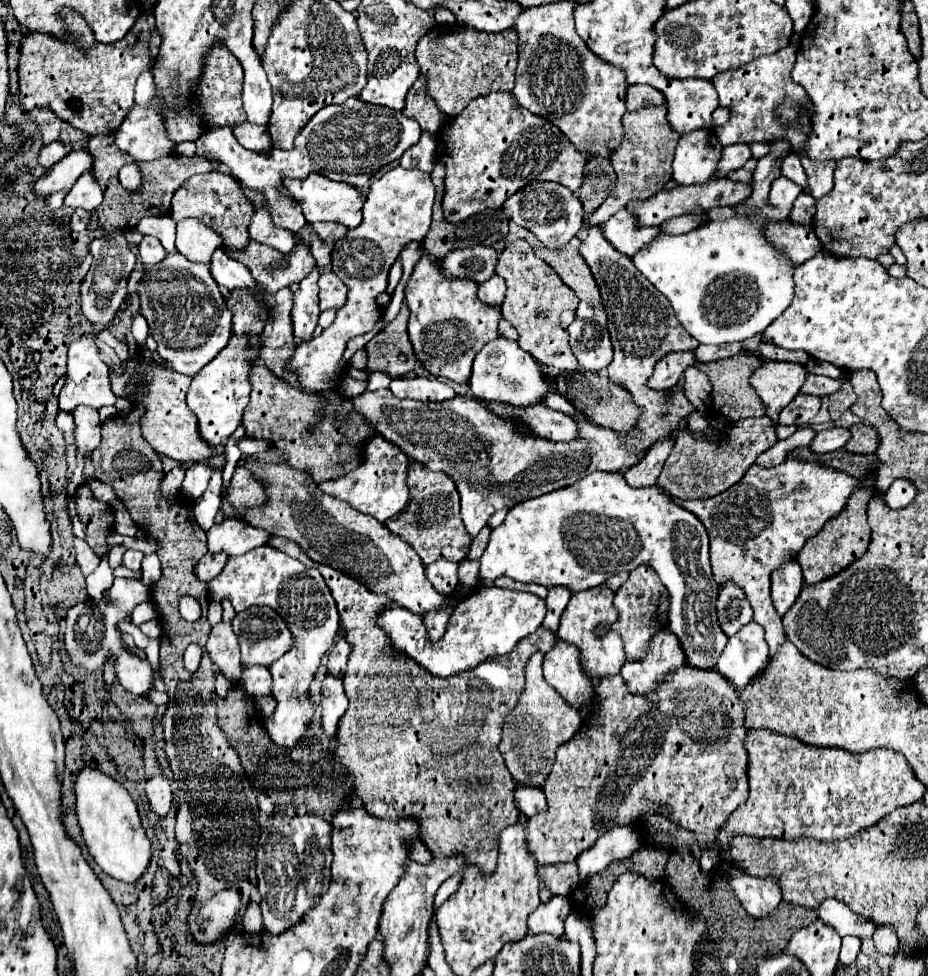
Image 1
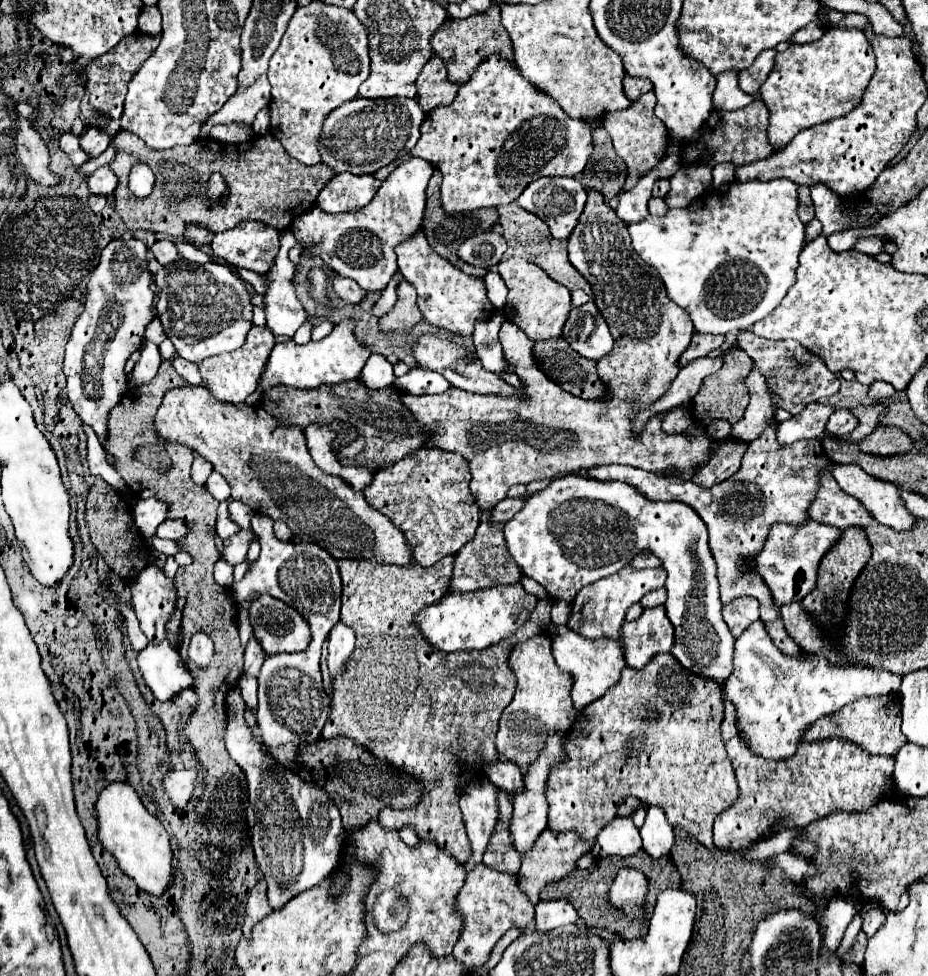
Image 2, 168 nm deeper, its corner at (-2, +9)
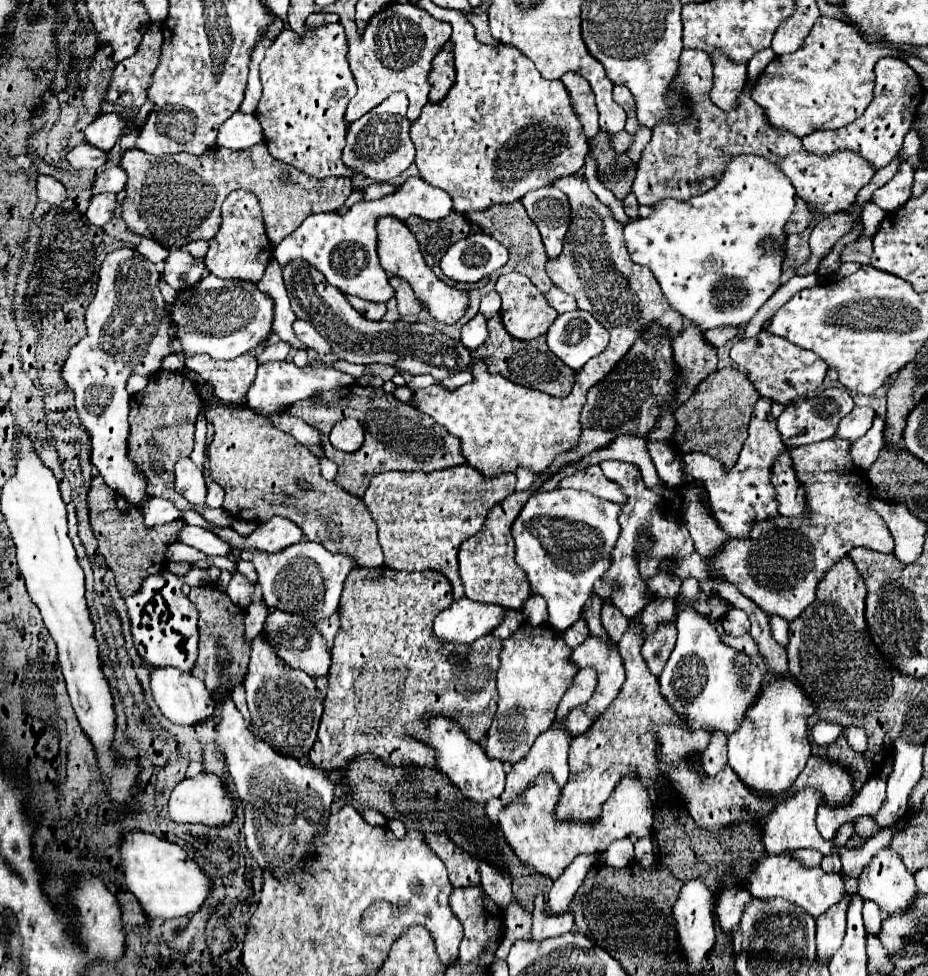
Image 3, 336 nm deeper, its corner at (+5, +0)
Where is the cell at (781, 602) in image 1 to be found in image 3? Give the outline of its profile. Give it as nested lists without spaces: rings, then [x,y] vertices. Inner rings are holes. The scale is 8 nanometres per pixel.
[[[829,438],[789,450],[799,480],[807,486],[809,518],[777,516],[759,522],[751,530],[749,540],[729,540],[711,560],[703,560],[693,552],[689,558],[677,562],[675,574],[681,580],[687,576],[695,576],[697,580],[725,576],[769,616],[777,614],[785,620],[793,620],[813,602],[817,582],[823,574],[855,546],[893,552],[895,542],[887,524],[875,510],[865,506],[867,498],[871,498],[869,480],[861,468],[853,466],[849,446],[851,442],[847,440]]]

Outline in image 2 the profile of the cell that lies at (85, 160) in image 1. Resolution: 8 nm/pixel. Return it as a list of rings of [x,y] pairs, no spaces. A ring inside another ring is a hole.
[[[88,127],[82,135],[80,135],[80,141],[82,141],[82,149],[88,149],[90,157],[98,157],[100,153],[104,153],[110,145],[110,135],[100,131],[98,127]]]

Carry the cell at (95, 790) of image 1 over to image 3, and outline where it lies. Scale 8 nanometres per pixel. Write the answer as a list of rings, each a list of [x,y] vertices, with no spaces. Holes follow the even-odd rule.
[[[143,830],[125,832],[119,842],[119,852],[125,886],[151,918],[189,916],[199,910],[211,890],[211,882],[201,872],[201,868],[177,844],[155,834]]]

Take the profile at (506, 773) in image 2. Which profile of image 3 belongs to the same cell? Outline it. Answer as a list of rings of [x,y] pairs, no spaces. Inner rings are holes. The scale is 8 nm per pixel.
[[[435,718],[427,722],[415,722],[407,724],[407,732],[421,740],[427,742],[435,748],[437,756],[437,770],[441,770],[459,790],[463,796],[475,800],[475,802],[489,802],[491,798],[499,798],[505,786],[505,768],[503,762],[489,760],[487,754],[483,754],[479,744],[473,744],[461,730],[459,724],[447,720],[447,718]]]

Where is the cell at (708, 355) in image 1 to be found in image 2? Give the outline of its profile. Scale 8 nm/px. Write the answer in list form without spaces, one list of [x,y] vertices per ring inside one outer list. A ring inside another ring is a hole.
[[[742,331],[738,335],[738,343],[740,343],[740,349],[746,351],[748,357],[754,361],[758,371],[766,377],[766,383],[774,395],[776,405],[780,409],[790,411],[792,415],[798,415],[808,403],[834,395],[840,387],[838,377],[826,367],[824,359],[818,357],[816,353],[810,353],[798,341],[792,341],[792,339],[770,341],[770,339],[754,335],[752,331]]]

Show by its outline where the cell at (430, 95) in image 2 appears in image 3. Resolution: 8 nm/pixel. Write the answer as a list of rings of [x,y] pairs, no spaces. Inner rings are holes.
[[[443,48],[431,62],[429,72],[431,92],[429,102],[439,102],[447,96],[447,90],[451,90],[455,82],[455,68],[453,68],[453,52],[449,48]]]

